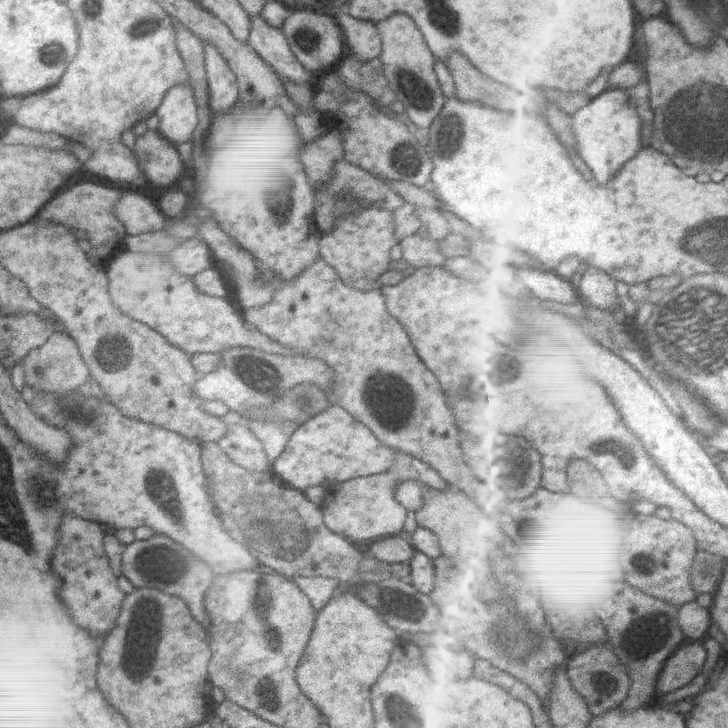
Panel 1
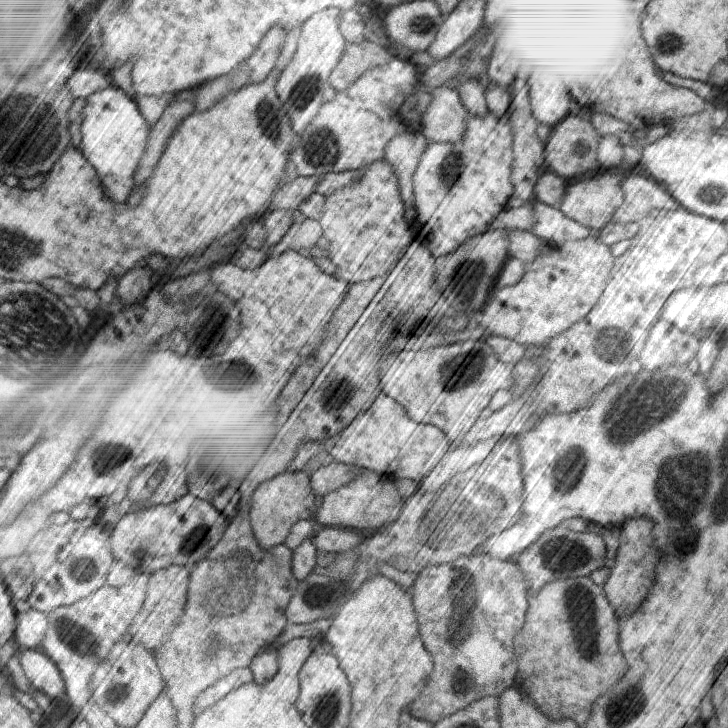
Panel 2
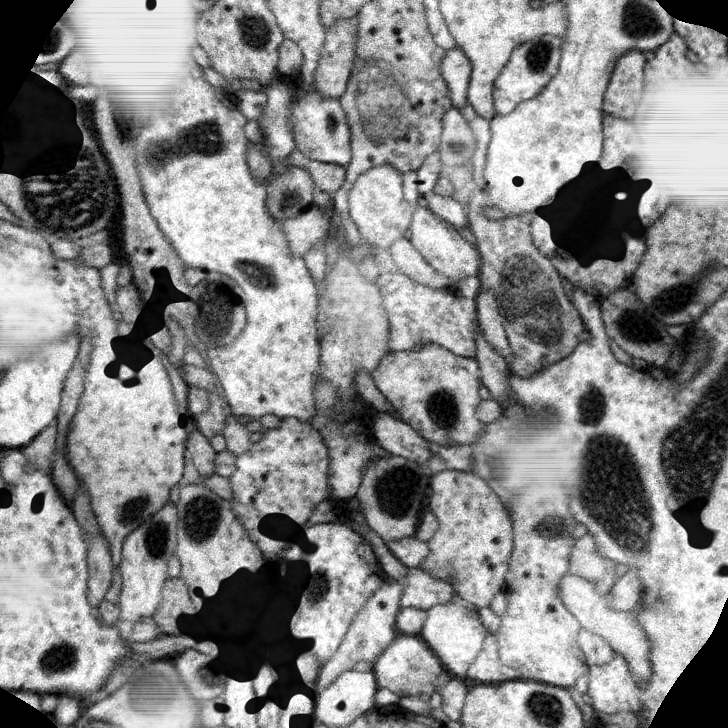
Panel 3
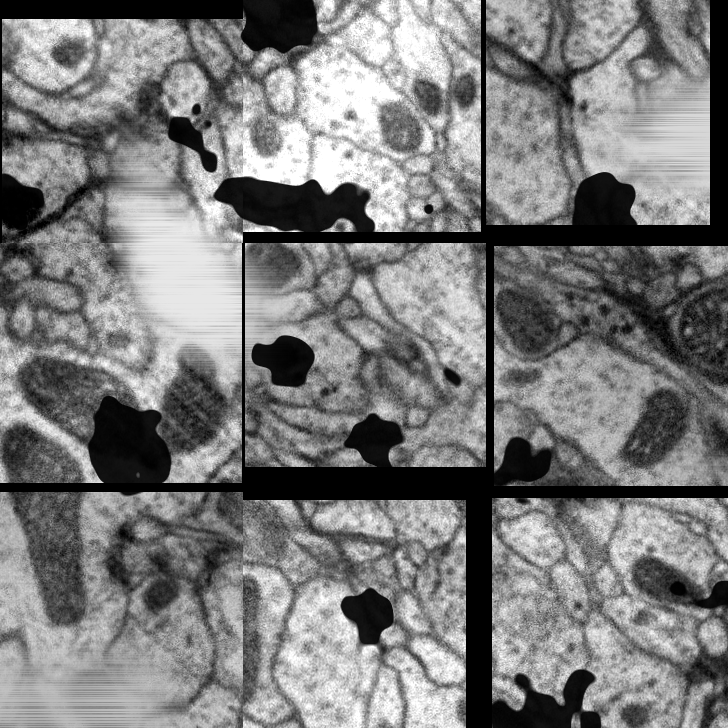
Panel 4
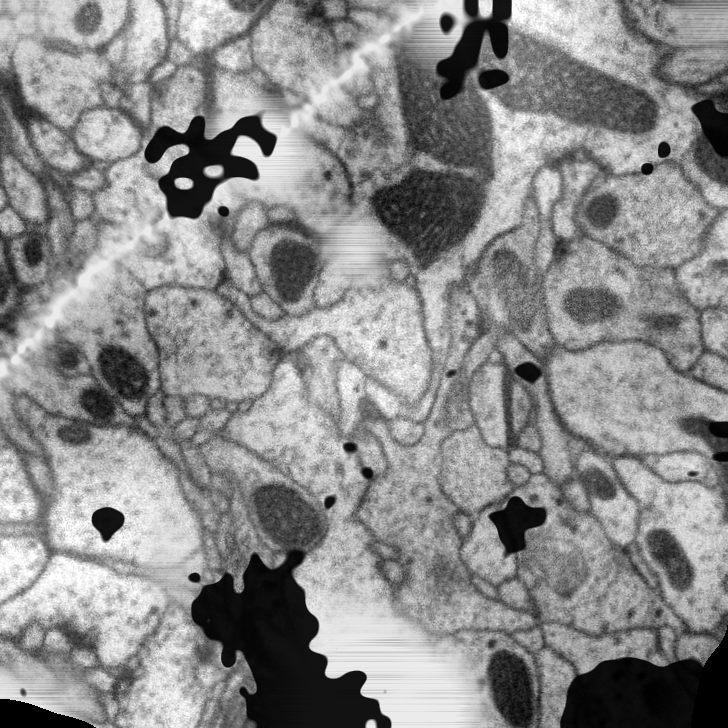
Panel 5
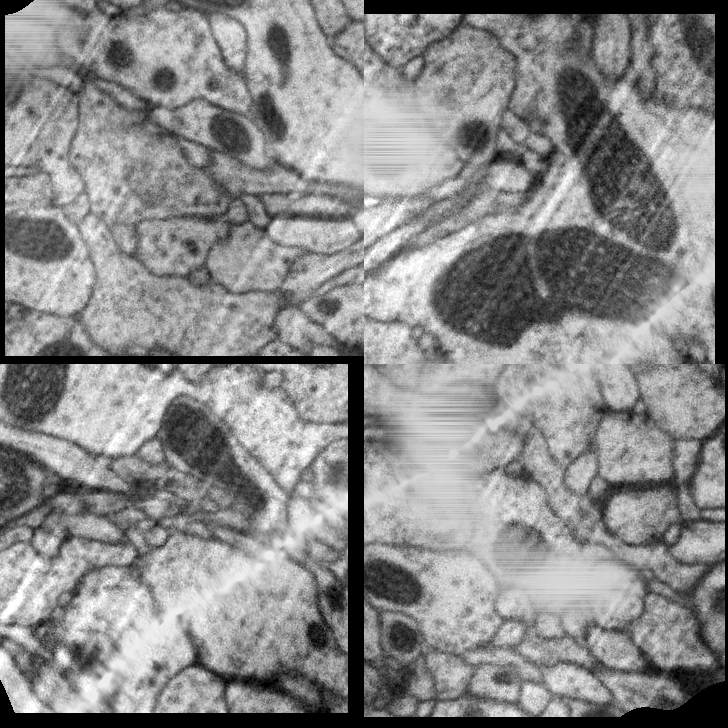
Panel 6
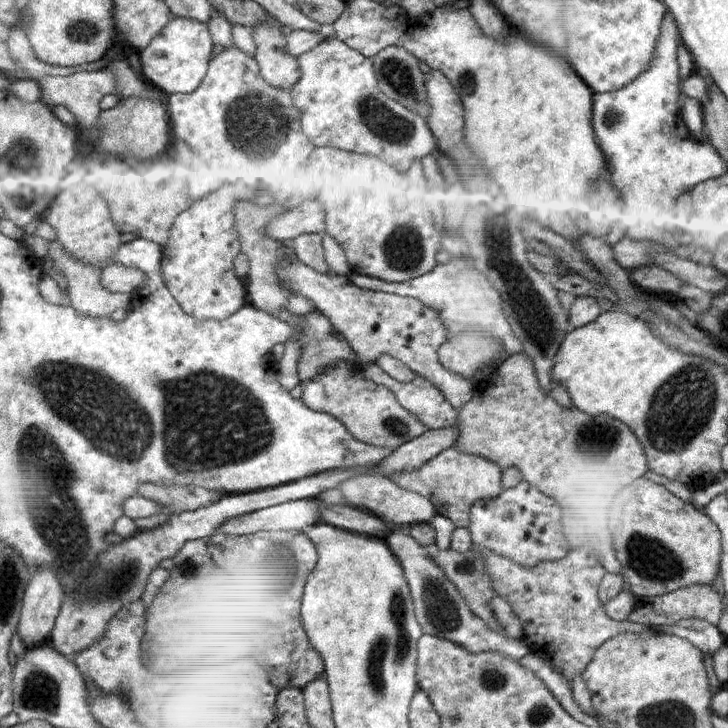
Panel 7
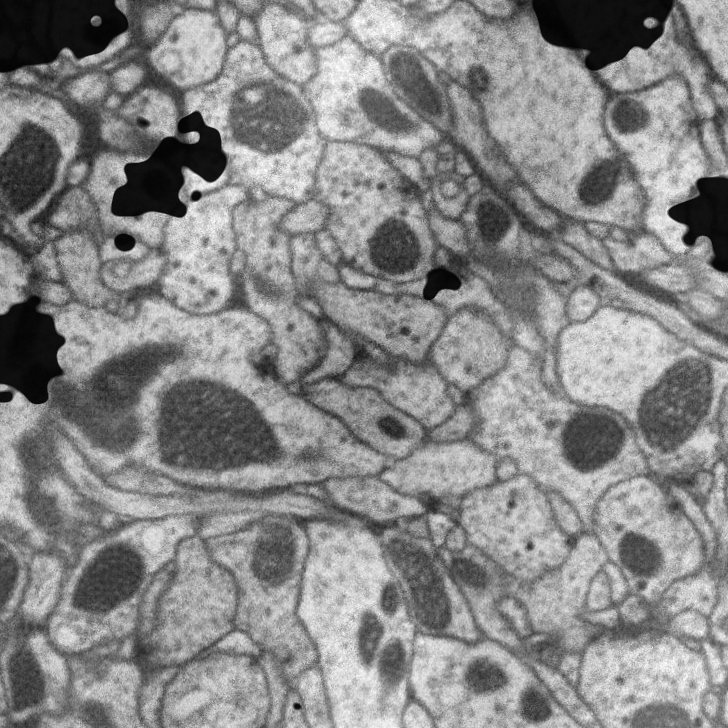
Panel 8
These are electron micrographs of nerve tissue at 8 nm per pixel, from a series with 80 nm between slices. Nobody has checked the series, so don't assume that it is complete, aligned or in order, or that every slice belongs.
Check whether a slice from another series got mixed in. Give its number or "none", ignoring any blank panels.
none

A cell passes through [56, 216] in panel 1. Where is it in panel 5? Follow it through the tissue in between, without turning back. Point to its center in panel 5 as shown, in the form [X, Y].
[236, 58]

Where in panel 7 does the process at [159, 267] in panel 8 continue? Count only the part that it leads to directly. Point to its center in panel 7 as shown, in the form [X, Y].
[120, 278]

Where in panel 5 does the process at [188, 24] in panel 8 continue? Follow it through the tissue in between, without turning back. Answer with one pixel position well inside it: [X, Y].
[105, 135]

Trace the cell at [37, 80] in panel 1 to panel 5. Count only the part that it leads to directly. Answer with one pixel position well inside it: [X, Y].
[81, 2]

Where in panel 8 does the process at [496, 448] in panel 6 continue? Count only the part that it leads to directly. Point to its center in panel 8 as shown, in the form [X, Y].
[310, 218]

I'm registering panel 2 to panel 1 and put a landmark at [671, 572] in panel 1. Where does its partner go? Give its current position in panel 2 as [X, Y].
[58, 580]

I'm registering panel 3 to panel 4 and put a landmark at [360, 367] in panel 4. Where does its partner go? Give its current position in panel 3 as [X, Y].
[381, 351]

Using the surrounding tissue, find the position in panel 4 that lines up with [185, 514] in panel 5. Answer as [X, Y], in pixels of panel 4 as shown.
[515, 199]

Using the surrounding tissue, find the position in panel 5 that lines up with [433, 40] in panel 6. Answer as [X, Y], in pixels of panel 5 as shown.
[691, 249]

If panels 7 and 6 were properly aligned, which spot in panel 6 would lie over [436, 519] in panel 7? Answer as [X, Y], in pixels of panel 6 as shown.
[262, 227]

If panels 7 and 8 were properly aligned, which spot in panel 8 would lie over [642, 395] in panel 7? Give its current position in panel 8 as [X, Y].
[633, 395]

